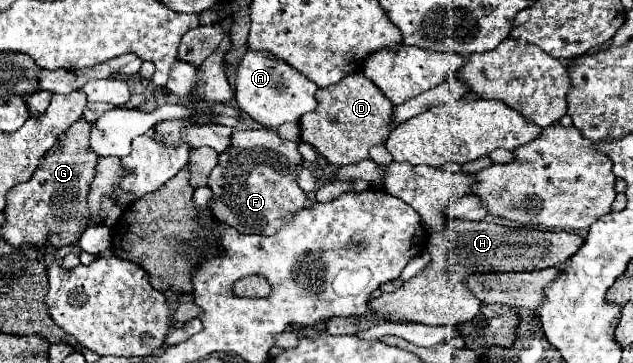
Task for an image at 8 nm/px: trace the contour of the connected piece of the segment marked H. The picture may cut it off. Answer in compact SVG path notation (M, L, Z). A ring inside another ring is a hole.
M449 219L443 231L428 236L426 249L431 253L431 263L423 271L405 281L401 289L371 299L371 315L331 317L325 321L325 331L329 335L353 335L359 329L365 329L365 325L371 327L383 319L423 325L459 325L471 321L479 313L481 303L467 291L467 287L463 287L463 279L467 275L481 271L535 271L545 267L559 267L571 255L575 255L581 245L583 237L571 231L537 231L527 227L511 229L489 221Z

